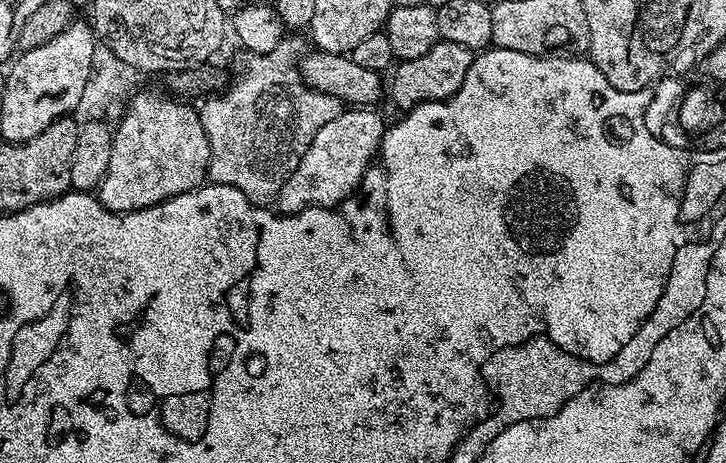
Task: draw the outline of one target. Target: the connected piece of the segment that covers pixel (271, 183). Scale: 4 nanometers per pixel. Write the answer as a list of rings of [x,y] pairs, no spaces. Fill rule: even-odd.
[[[288,38],[269,52],[245,55],[240,77],[228,89],[225,87],[219,94],[209,95],[203,101],[205,104],[198,108],[200,121],[210,142],[208,180],[213,184],[234,186],[234,190],[242,190],[242,194],[246,194],[246,198],[250,198],[250,202],[257,206],[271,205],[279,197],[286,178],[290,178],[298,162],[302,162],[302,154],[306,154],[310,142],[314,142],[314,134],[318,134],[326,122],[338,118],[338,114],[346,110],[344,101],[330,94],[315,92],[301,78],[298,67],[301,55],[302,48],[291,44]]]

